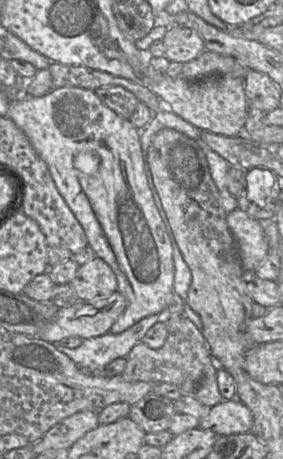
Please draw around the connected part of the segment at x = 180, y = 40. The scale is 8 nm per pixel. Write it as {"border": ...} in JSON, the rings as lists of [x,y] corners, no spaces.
{"border":[[[176,24],[161,39],[165,45],[165,57],[170,62],[189,62],[204,50],[204,43],[197,30]]]}

